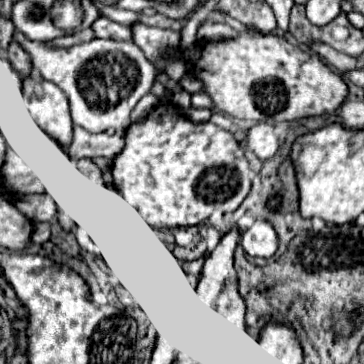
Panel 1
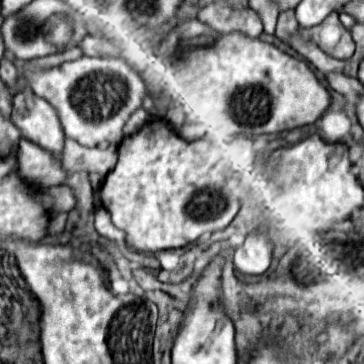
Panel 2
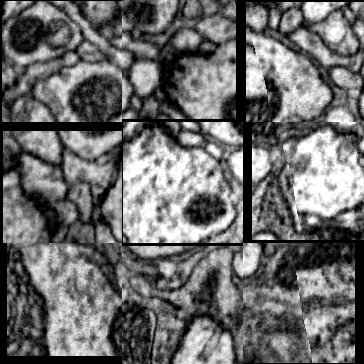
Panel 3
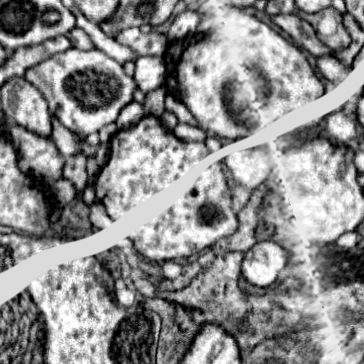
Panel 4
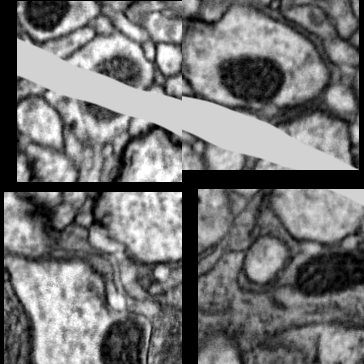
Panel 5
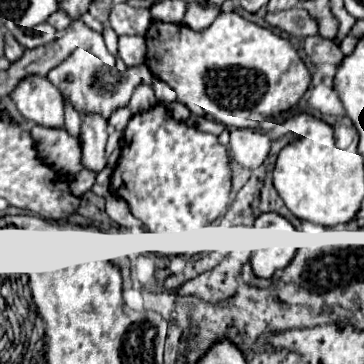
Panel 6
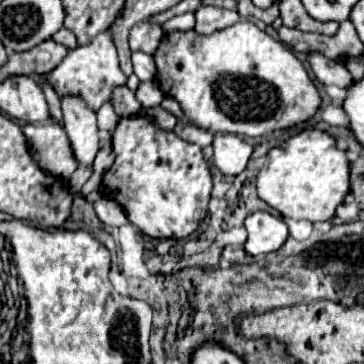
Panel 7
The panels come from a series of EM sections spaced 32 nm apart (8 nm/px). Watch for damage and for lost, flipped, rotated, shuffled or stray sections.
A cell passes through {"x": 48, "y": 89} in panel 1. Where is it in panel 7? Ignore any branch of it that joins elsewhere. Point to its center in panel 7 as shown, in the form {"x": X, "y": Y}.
{"x": 20, "y": 96}

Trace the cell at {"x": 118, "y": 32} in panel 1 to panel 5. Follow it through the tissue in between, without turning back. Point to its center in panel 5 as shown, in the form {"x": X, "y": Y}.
{"x": 103, "y": 25}

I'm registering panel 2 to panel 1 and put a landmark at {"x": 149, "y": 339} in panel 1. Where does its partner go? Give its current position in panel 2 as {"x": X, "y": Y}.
{"x": 170, "y": 324}

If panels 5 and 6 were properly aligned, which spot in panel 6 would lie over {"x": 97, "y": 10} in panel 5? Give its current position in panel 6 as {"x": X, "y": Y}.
{"x": 58, "y": 6}

